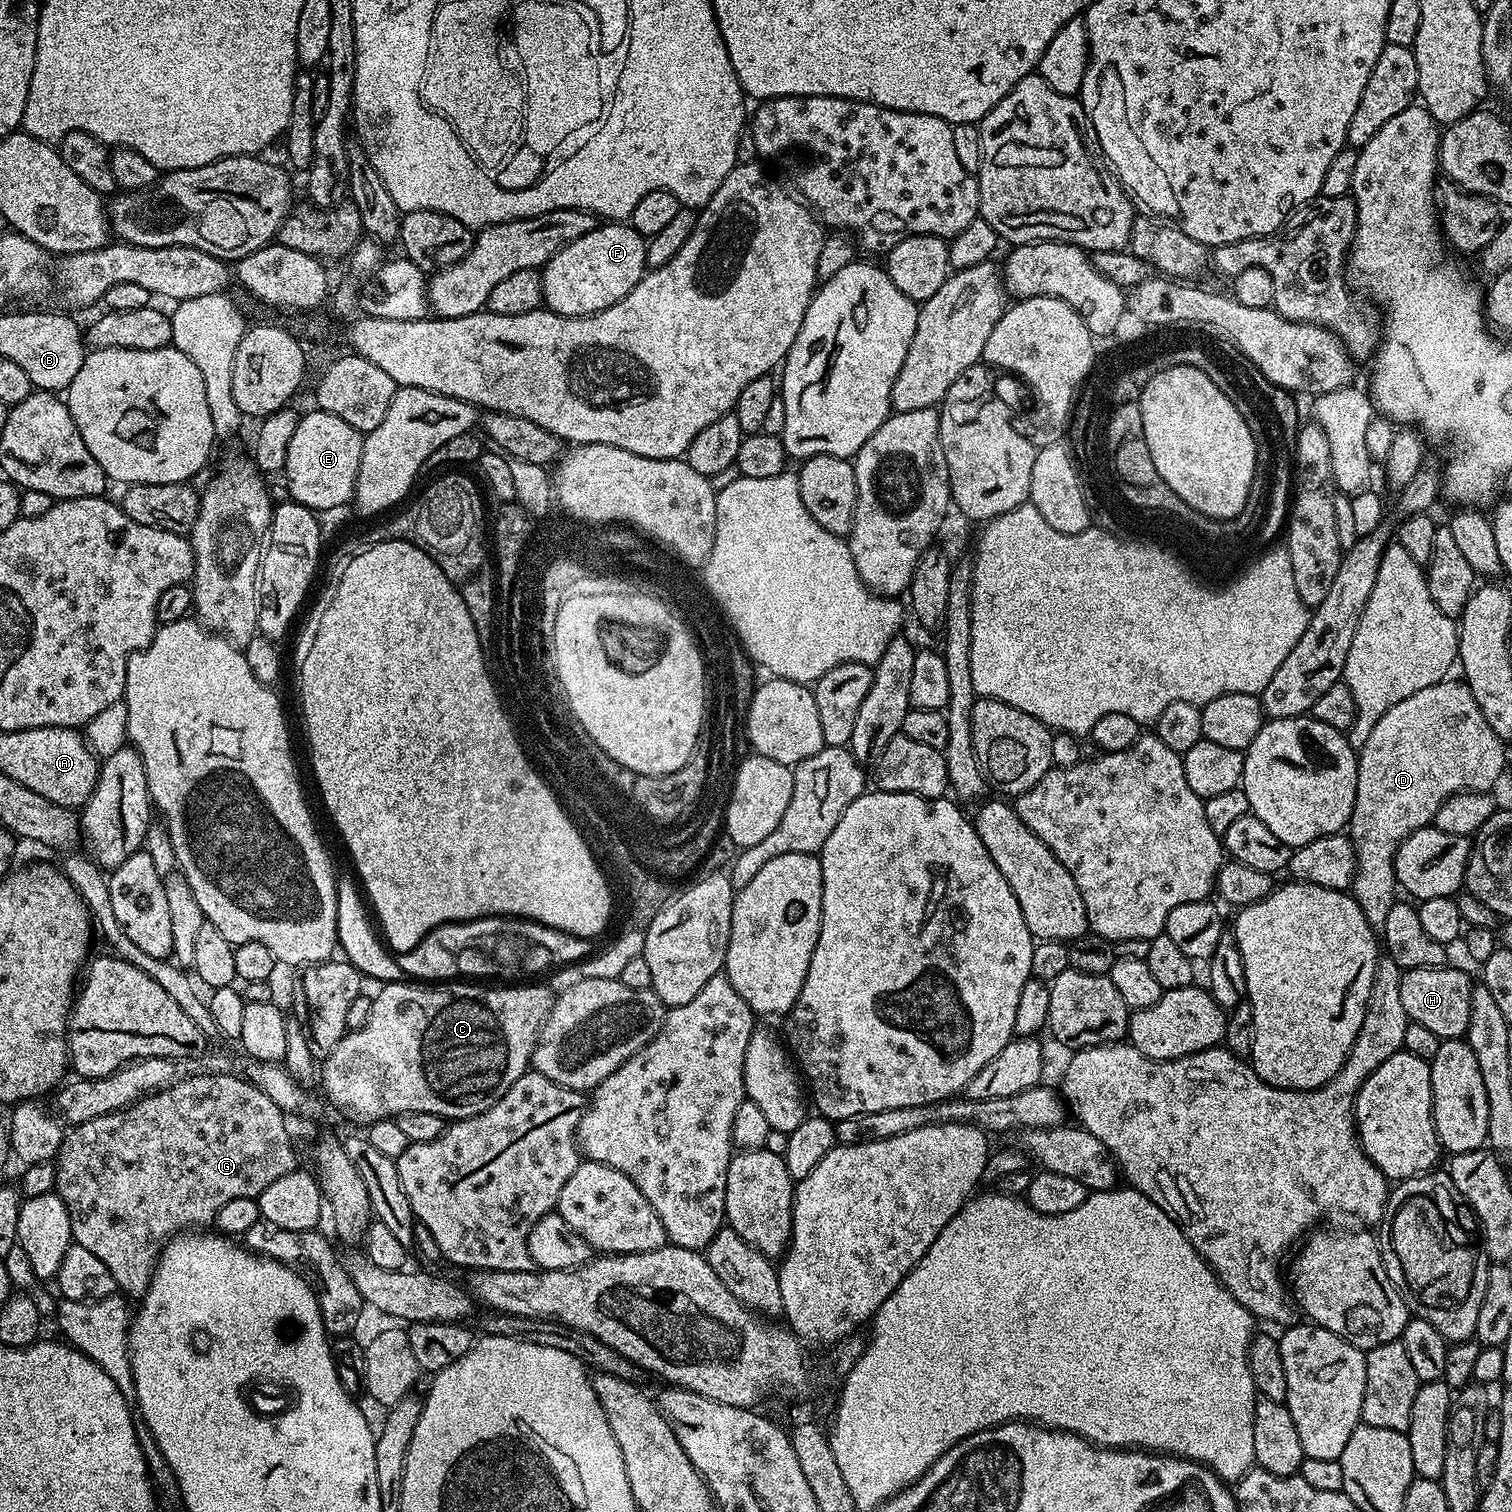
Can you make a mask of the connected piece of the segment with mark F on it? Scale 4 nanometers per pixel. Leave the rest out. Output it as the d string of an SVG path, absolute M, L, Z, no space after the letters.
M604 222L594 230L590 230L590 234L574 238L574 242L559 248L540 272L544 295L543 307L549 312L557 312L563 316L589 316L592 312L601 312L614 306L614 302L626 298L626 294L630 294L630 290L634 290L634 286L638 286L638 282L644 276L648 268L647 249L645 237L635 232L628 222Z

